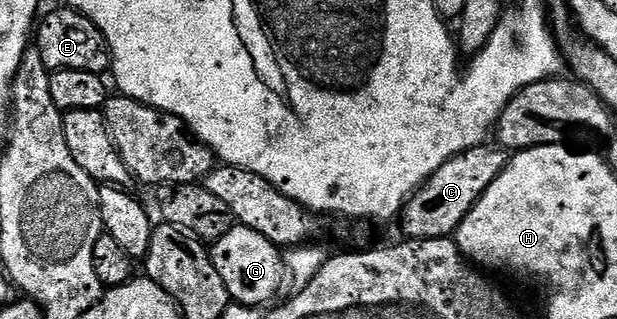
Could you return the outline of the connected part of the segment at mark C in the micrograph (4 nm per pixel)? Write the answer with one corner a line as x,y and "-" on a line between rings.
501,147
469,148
466,152
453,156
436,174
426,179
425,184
406,201
400,213
402,228
411,240
441,240
455,235
464,218
476,206
486,188
496,182
496,178
506,168
508,156

